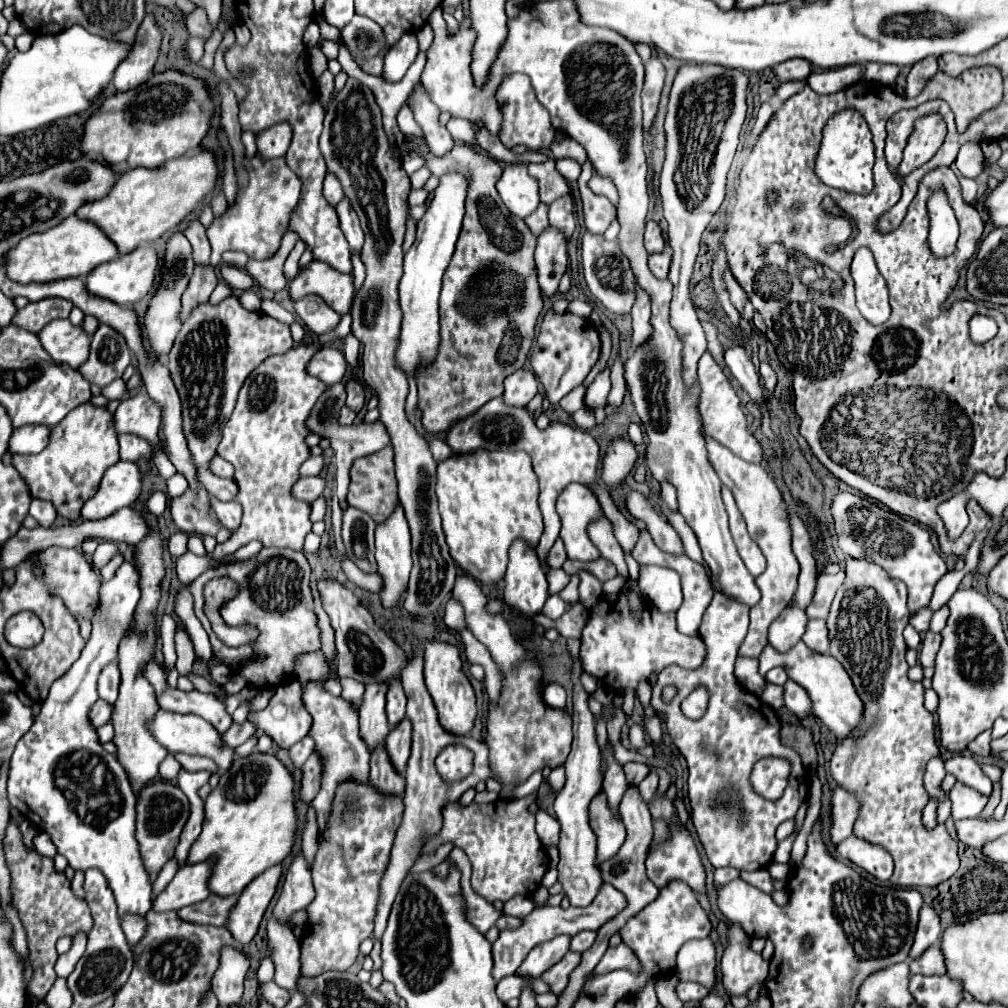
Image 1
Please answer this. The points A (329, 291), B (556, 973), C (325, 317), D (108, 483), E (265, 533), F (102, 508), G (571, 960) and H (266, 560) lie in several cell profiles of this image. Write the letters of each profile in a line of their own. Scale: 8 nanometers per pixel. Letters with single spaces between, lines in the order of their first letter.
A
B G
C
D F
E
H

